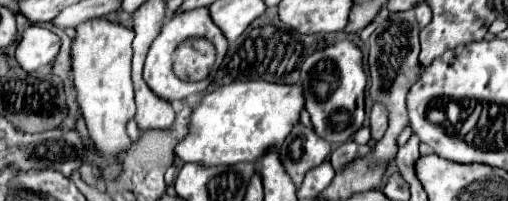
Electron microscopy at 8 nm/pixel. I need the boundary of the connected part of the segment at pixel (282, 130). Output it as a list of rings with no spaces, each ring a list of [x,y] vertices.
[[[231,82],[213,92],[207,92],[191,112],[189,132],[175,146],[175,154],[183,162],[219,166],[255,162],[267,148],[279,148],[289,134],[289,128],[299,122],[303,108],[301,86],[297,84],[269,84],[257,82]]]

